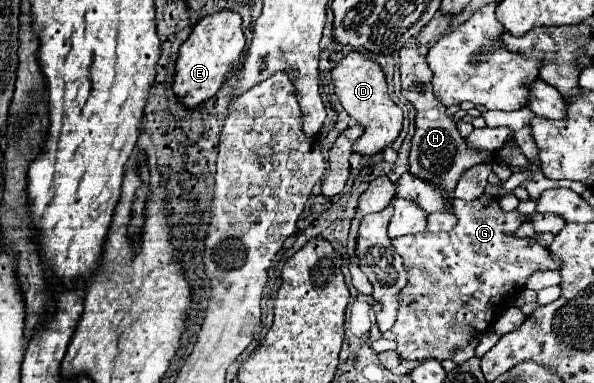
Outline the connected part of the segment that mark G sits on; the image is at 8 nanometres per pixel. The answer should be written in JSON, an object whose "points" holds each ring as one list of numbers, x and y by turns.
{"points":[[483,193,479,199,473,199,473,201,455,199,455,201,453,201,453,213,455,213,455,217,457,217,457,227,455,227,453,231,449,231,449,233,429,233,429,231,423,231,423,233,419,233,419,235,405,235,405,237,393,239,393,247,397,249,397,253,403,257,405,265,409,267,409,283,407,283,407,287,405,287,405,289,401,291,401,295,399,295,401,303,399,303,397,321,395,321,395,325,393,325,387,333,383,333,383,337,385,337,385,339,393,339,393,341,397,343,397,353,399,353,403,359,409,359,409,361,413,361,413,359,415,359,415,361,425,361,425,359,429,359,429,357,439,359,439,361,451,359,457,347,465,347,471,337,479,337,481,333,485,333,485,331,495,323,497,315,499,315,501,311,505,311,505,307,509,305,511,297,515,295,515,289,521,289,521,287,525,285,525,279,527,279,529,275,533,275,535,271,547,271,547,269,553,269,553,271,555,271,555,269,559,269,559,265,557,265,557,261,551,257,551,253,549,253,545,247,539,245,537,241,533,241,533,239,517,239,517,237,509,235,509,233,513,233,513,231,517,229,517,211,511,211,511,213,501,211,499,199,495,199,493,195,485,195,485,193]]}

